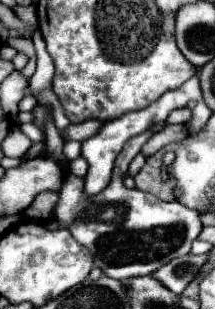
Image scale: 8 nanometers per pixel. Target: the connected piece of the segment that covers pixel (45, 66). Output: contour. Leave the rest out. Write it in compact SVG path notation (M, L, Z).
M36 29L34 31L34 35L32 35L32 43L34 43L34 47L36 47L36 73L34 73L34 77L30 79L30 89L32 89L32 93L38 93L38 91L42 91L44 87L50 87L50 83L52 83L52 75L54 75L54 63L52 63L52 59L50 59L50 55L48 55L48 51L46 51L46 43L44 43L44 39L42 39L42 33Z

